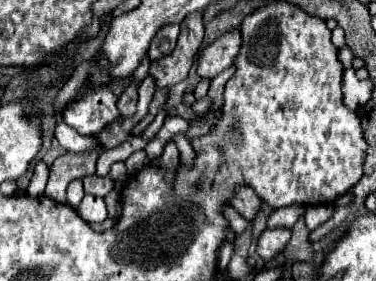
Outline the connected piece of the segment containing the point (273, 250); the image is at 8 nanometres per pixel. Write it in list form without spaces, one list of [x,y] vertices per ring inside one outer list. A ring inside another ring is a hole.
[[[266,227],[258,241],[258,255],[264,261],[272,261],[286,247],[290,237],[292,237],[292,233],[288,227],[274,227],[274,229]]]

